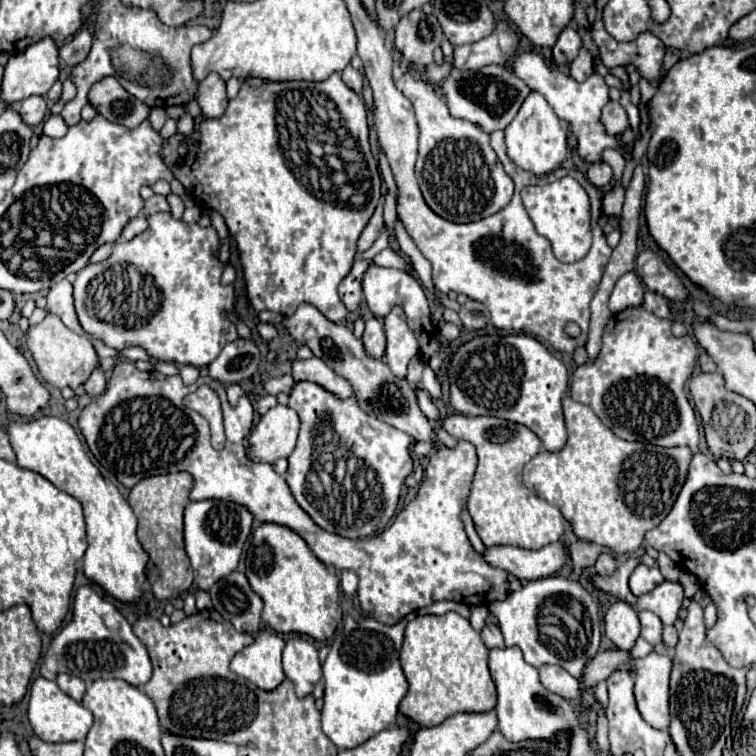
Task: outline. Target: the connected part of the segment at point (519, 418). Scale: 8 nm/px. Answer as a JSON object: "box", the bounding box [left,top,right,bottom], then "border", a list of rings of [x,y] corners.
{"box":[447,335,569,451],"border":[[[483,335],[461,345],[447,369],[451,381],[451,405],[465,415],[493,415],[529,427],[547,451],[559,451],[567,443],[561,399],[569,387],[567,367],[553,357],[547,347],[529,335]]]}

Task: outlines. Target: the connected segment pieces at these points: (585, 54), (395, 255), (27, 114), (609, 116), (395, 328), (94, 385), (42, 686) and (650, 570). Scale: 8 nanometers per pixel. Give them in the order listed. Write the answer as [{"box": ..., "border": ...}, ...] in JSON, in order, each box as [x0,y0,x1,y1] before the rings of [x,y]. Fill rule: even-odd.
[{"box":[569,47,593,81],"border":[[[585,47],[579,51],[579,55],[575,57],[575,61],[571,63],[569,75],[575,81],[585,81],[587,77],[593,75],[593,59],[591,59],[591,55],[589,55],[589,51]]]},{"box":[373,247,413,273],"border":[[[387,247],[387,249],[383,249],[379,255],[375,255],[373,263],[379,265],[379,267],[395,267],[395,269],[413,273],[411,261],[409,261],[401,251],[397,251],[397,249],[393,249],[393,247]]]},{"box":[17,95,47,127],"border":[[[33,95],[33,97],[23,99],[17,109],[19,109],[19,115],[23,117],[23,121],[33,127],[33,125],[39,125],[43,121],[43,117],[47,113],[47,103],[43,97]]]},{"box":[601,101,629,135],"border":[[[609,101],[609,103],[603,107],[601,119],[603,119],[605,127],[607,127],[607,133],[611,133],[611,135],[619,135],[619,133],[623,133],[623,131],[629,127],[627,113],[625,113],[625,109],[621,107],[619,101]]]},{"box":[385,305,419,377],"border":[[[397,305],[385,317],[385,335],[387,335],[387,351],[385,359],[395,377],[407,375],[407,365],[411,357],[419,353],[417,339],[413,331],[407,327],[407,319],[403,309]]]},{"box":[85,363,105,395],"border":[[[97,363],[97,369],[91,373],[91,377],[85,381],[85,391],[89,395],[101,395],[105,389],[105,373],[101,369],[101,365]]]},{"box":[27,677,93,743],"border":[[[37,677],[31,685],[29,693],[29,709],[27,709],[29,723],[33,727],[35,737],[47,743],[61,743],[61,741],[83,741],[87,731],[91,729],[93,715],[67,693],[63,693],[55,681]]]},{"box":[629,565,663,595],"border":[[[637,565],[631,579],[629,579],[629,587],[633,591],[633,595],[643,595],[647,591],[653,591],[659,583],[663,583],[663,575],[659,571],[659,567],[645,567],[645,565]]]}]

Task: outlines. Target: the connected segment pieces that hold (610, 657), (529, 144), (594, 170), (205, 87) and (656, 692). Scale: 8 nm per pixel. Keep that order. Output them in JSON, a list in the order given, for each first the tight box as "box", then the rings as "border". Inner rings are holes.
[{"box":[581,649,633,689],"border":[[[609,649],[597,653],[585,667],[583,677],[581,677],[581,689],[591,689],[599,681],[607,679],[613,671],[631,671],[631,659],[633,655],[629,651],[619,651],[619,649]]]},{"box":[505,91,567,175],"border":[[[531,91],[527,95],[517,117],[505,129],[505,143],[507,143],[507,155],[511,157],[511,161],[535,175],[545,175],[555,171],[567,157],[567,131],[561,127],[559,117],[549,107],[545,97],[537,91]]]},{"box":[587,167,613,189],"border":[[[589,167],[587,177],[595,187],[603,189],[603,187],[607,187],[611,183],[613,173],[611,173],[611,167]]]},{"box":[197,73,227,117],"border":[[[217,73],[207,75],[199,83],[199,97],[197,97],[199,107],[203,109],[205,117],[221,117],[225,107],[227,107],[227,97],[225,97],[225,83]]]},{"box":[635,653,671,731],"border":[[[649,653],[643,659],[635,659],[635,699],[637,699],[637,707],[639,713],[643,715],[643,719],[661,731],[669,729],[671,723],[671,715],[669,715],[669,673],[671,673],[671,659],[667,655],[659,655],[659,653]]]}]

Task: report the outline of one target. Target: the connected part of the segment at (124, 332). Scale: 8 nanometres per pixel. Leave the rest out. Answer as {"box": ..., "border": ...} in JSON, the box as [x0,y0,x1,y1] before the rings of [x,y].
{"box":[73,213,239,367],"border":[[[155,213],[155,215],[151,215],[147,231],[143,231],[141,235],[137,235],[131,241],[125,241],[125,243],[117,241],[113,245],[113,253],[111,253],[111,257],[107,261],[87,265],[83,271],[77,273],[77,281],[73,285],[73,289],[75,289],[73,295],[75,295],[75,309],[77,309],[77,315],[79,315],[79,321],[81,321],[83,329],[85,329],[85,333],[89,333],[91,337],[97,337],[97,339],[103,339],[113,349],[143,347],[149,353],[149,357],[153,357],[157,361],[171,361],[171,363],[177,363],[177,365],[193,365],[193,367],[209,365],[227,343],[231,343],[231,341],[235,341],[239,337],[235,323],[225,319],[225,313],[237,315],[237,311],[235,311],[235,289],[233,289],[233,285],[225,285],[225,287],[221,285],[221,273],[223,273],[225,265],[219,259],[219,249],[221,249],[221,241],[219,241],[219,235],[217,235],[215,227],[211,227],[211,225],[209,227],[199,227],[197,223],[189,225],[189,223],[183,223],[179,219],[173,219],[171,213]]]}

